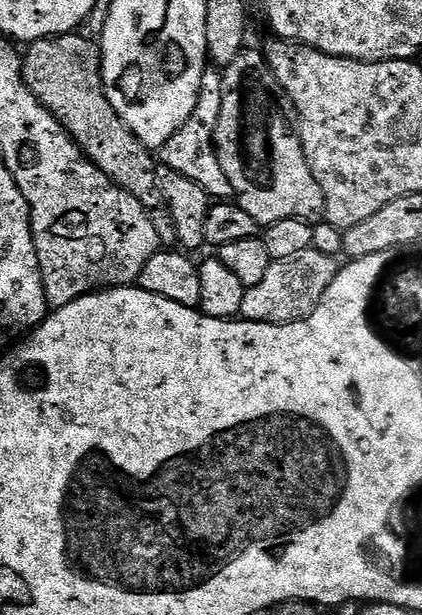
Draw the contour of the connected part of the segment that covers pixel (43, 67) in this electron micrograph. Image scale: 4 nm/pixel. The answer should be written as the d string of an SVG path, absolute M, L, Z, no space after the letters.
M81 33L58 34L54 38L41 38L29 43L25 47L22 59L22 75L31 92L41 100L44 108L56 116L56 120L73 136L75 142L81 147L83 154L94 166L100 168L117 186L124 188L149 211L156 228L159 245L165 249L178 246L176 224L172 218L171 210L167 208L163 190L158 182L158 162L151 154L151 149L144 145L139 138L131 132L120 119L119 114L108 100L106 89L103 88L102 51L97 45L89 42L89 37L81 38Z

